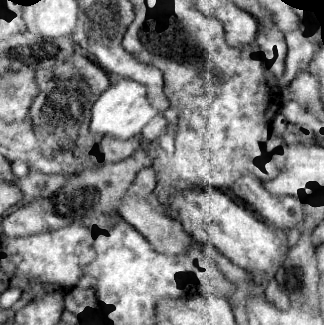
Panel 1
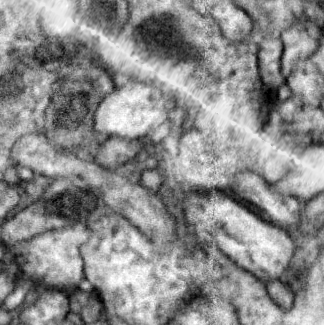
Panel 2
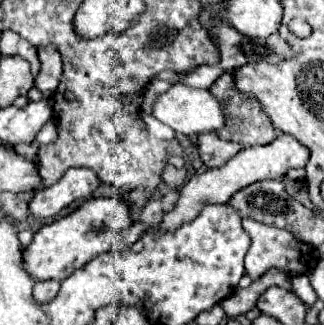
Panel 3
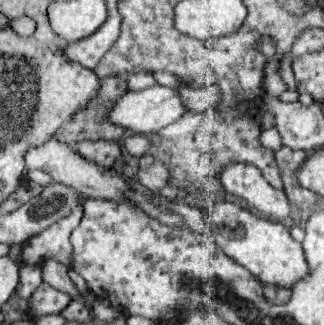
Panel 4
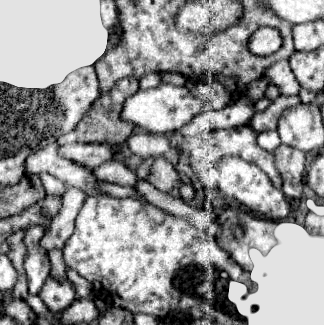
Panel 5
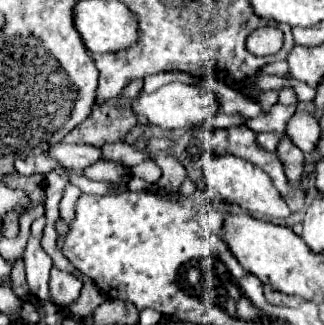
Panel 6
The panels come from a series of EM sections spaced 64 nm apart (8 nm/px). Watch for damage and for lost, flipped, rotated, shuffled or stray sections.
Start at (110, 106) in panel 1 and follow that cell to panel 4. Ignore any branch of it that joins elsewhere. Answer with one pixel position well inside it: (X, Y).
(146, 112)

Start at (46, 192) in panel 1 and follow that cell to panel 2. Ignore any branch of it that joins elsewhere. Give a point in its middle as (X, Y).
(29, 192)

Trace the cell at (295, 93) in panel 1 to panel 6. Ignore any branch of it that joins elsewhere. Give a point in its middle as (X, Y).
(307, 63)

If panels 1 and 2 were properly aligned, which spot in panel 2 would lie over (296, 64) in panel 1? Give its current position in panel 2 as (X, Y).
(292, 62)

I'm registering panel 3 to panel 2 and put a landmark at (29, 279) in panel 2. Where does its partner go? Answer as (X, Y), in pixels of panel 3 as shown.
(298, 277)

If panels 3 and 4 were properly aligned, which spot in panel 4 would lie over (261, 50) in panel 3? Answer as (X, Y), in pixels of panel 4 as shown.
(62, 50)

